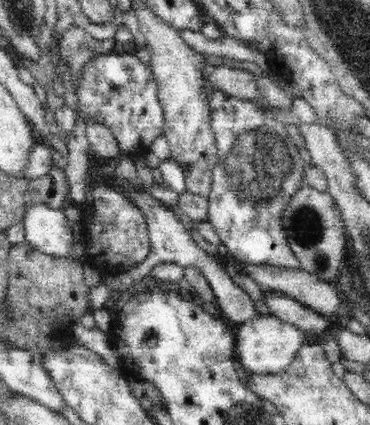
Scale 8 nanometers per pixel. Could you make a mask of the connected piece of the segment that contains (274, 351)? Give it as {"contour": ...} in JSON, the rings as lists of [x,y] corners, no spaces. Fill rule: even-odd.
{"contour":[[[273,315],[243,322],[238,327],[234,336],[234,357],[249,376],[279,374],[302,345],[301,334]]]}

